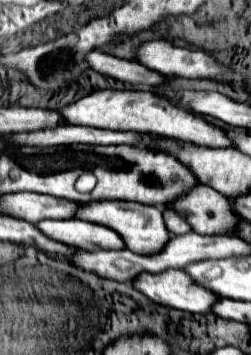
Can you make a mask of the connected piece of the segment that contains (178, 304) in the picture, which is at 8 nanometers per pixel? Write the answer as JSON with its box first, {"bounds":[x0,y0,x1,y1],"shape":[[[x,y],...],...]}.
{"bounds":[131,270,219,314],"shape":[[[163,270],[161,274],[149,274],[143,272],[137,278],[131,280],[133,288],[147,296],[149,300],[197,314],[207,314],[213,306],[213,302],[219,300],[217,294],[209,294],[209,290],[201,290],[201,286],[193,286],[181,270]]]}

